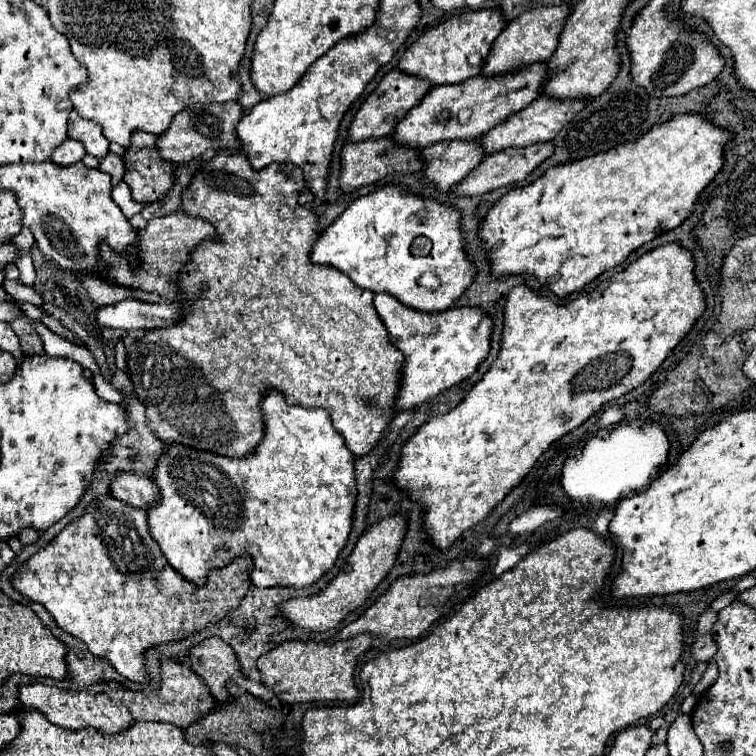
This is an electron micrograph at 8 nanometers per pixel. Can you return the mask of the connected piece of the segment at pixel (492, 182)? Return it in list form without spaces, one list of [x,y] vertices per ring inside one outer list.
[[[538,142],[532,146],[524,146],[524,148],[506,148],[502,152],[494,152],[490,156],[486,156],[482,160],[482,164],[478,168],[474,168],[474,172],[470,172],[470,176],[466,176],[466,180],[462,180],[458,186],[452,188],[452,192],[456,196],[478,196],[478,194],[486,194],[492,190],[498,190],[502,186],[514,184],[514,182],[522,182],[534,168],[538,168],[544,160],[550,158],[550,154],[554,154],[556,144],[550,142]]]

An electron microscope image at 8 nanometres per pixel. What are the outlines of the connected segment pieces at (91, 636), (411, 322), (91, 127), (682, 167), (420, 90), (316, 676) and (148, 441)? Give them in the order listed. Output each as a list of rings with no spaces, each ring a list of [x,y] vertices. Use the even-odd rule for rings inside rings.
[[[112,496],[98,498],[82,518],[64,528],[48,546],[40,548],[26,566],[28,568],[20,566],[16,570],[12,586],[30,600],[40,602],[52,614],[60,630],[86,642],[94,656],[108,660],[118,674],[138,684],[148,684],[150,680],[144,662],[148,648],[184,640],[200,632],[204,626],[226,618],[240,606],[242,598],[252,586],[252,562],[238,558],[230,566],[214,570],[208,576],[208,584],[204,588],[194,588],[188,580],[174,572],[174,568],[160,552],[160,546],[150,534],[146,512],[126,508],[126,504],[120,504],[120,500]]]
[[[376,294],[374,306],[386,324],[394,346],[398,346],[406,358],[396,410],[416,408],[438,396],[442,390],[460,384],[488,358],[494,320],[482,308],[456,306],[442,312],[416,312],[414,308],[406,308],[406,304],[398,302],[390,294]]]
[[[76,110],[70,112],[68,136],[70,136],[72,140],[80,140],[80,142],[84,144],[86,152],[92,154],[92,156],[96,156],[96,158],[104,158],[104,156],[110,152],[110,150],[108,150],[110,140],[104,138],[102,128],[100,128],[96,122],[92,122],[92,120],[82,118]]]
[[[686,112],[654,124],[638,140],[618,144],[606,152],[550,166],[538,180],[502,196],[480,226],[484,248],[492,256],[492,274],[534,274],[560,298],[584,288],[604,270],[622,264],[636,248],[662,232],[678,228],[694,210],[698,196],[724,166],[724,146],[734,138],[704,114]]]
[[[398,68],[388,72],[384,80],[378,84],[378,88],[366,98],[366,102],[356,112],[350,128],[348,128],[348,140],[360,142],[368,138],[382,138],[390,136],[396,128],[396,124],[426,96],[426,92],[432,88],[432,84],[420,76],[412,76],[406,72],[400,72]]]
[[[358,634],[348,640],[316,642],[316,640],[290,640],[258,658],[262,682],[274,688],[282,702],[354,702],[358,688],[354,684],[354,668],[360,654],[372,646],[374,636]]]
[[[126,394],[126,414],[134,420],[134,428],[114,444],[114,456],[110,456],[106,470],[152,476],[158,458],[164,454],[164,446],[148,426],[146,408],[136,396]]]

